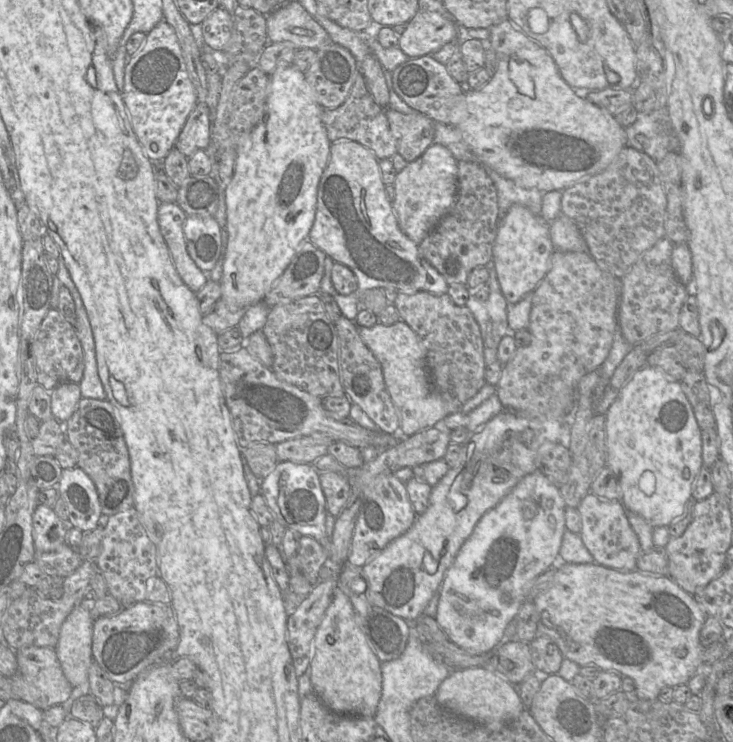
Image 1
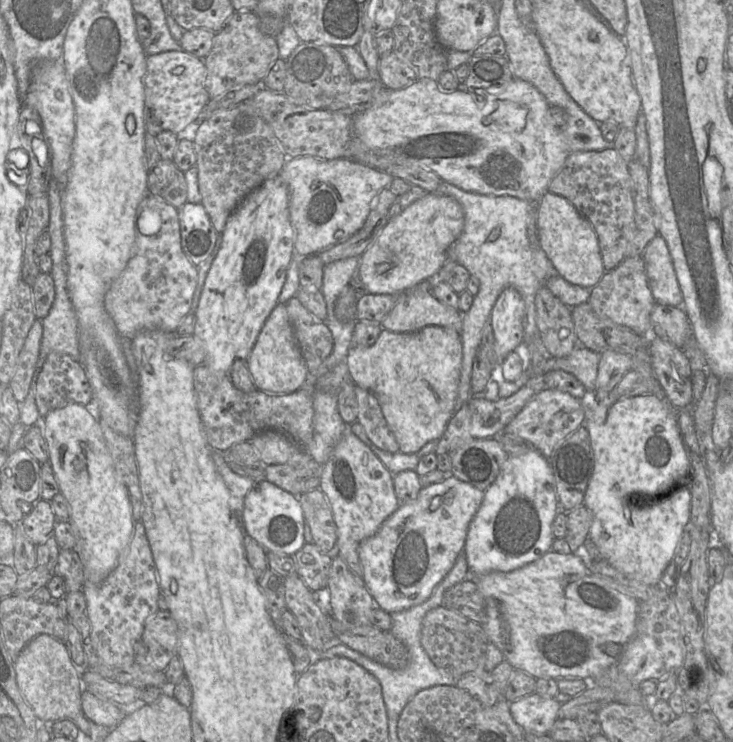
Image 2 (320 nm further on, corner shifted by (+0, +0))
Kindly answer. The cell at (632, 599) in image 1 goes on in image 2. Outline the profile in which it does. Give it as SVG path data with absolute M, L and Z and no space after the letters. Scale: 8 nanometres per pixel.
M550 550L538 560L529 563L511 572L493 571L476 578L480 592L486 603L486 617L483 628L489 641L495 644L503 653L504 660L509 662L515 670L522 670L534 678L553 679L585 679L594 680L606 672L611 666L617 665L626 645L636 632L636 622L638 617L639 601L628 596L615 588L615 584L601 576L594 574L587 567L585 561L574 553L560 554Z

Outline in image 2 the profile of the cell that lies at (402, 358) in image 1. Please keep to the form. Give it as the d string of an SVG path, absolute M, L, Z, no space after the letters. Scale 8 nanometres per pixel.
M426 326L409 333L382 329L376 342L369 347L351 347L346 358L349 379L377 398L383 416L405 454L418 452L432 440L439 440L454 415L462 366L460 333L450 327Z

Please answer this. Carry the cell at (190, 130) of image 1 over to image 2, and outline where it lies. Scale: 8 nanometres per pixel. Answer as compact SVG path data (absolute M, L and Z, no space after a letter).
M235 11L221 30L215 33L212 48L203 58L206 67L205 86L210 99L238 85L263 82L262 79L278 58L276 39L260 31L259 16L254 11Z

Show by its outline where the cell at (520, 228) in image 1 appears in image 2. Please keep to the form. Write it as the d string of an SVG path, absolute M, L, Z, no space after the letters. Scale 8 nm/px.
M505 288L490 315L494 334L494 351L498 366L507 355L520 350L524 336L525 303L517 289Z

